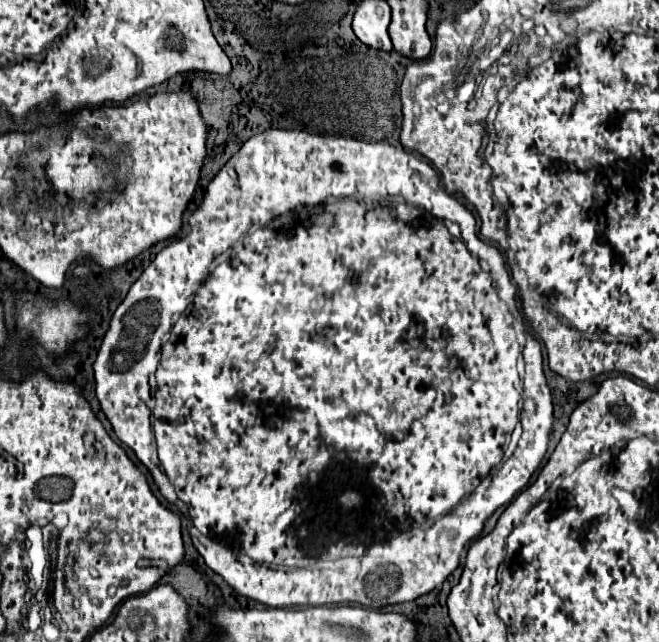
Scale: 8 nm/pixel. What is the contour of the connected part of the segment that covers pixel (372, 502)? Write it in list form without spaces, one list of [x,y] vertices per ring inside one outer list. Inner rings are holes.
[[[270,128],[244,142],[240,152],[224,164],[208,184],[202,204],[188,218],[188,232],[184,238],[170,242],[156,254],[112,314],[94,362],[96,396],[116,438],[134,450],[138,460],[154,476],[156,484],[166,486],[164,474],[168,476],[176,496],[188,506],[194,526],[204,534],[199,533],[193,524],[188,526],[196,550],[202,554],[206,564],[242,596],[270,608],[326,604],[362,604],[366,608],[382,608],[388,604],[410,602],[440,586],[458,568],[466,544],[480,536],[486,520],[528,484],[546,454],[548,434],[552,430],[552,394],[542,370],[540,344],[526,334],[526,321],[518,308],[516,296],[518,288],[508,276],[504,256],[496,246],[486,244],[476,236],[476,220],[472,212],[446,192],[438,172],[426,160],[390,144]],[[256,200],[262,200],[262,220],[268,220],[262,226],[254,224]],[[440,218],[456,222],[466,244],[452,236]],[[468,250],[480,260],[480,264]],[[224,252],[228,252],[226,260],[218,260]],[[494,288],[498,288],[500,298],[508,306],[498,298]],[[522,354],[526,371],[520,375],[520,382],[516,362]],[[154,372],[156,406],[150,386]],[[518,408],[524,432],[520,442],[512,444],[510,441],[508,444],[508,430],[512,436],[518,422]],[[517,446],[512,458],[503,461],[507,456],[506,448]]]

